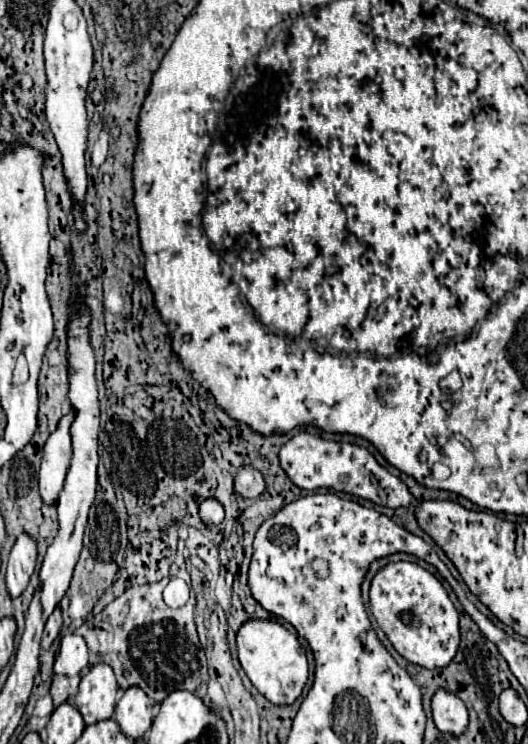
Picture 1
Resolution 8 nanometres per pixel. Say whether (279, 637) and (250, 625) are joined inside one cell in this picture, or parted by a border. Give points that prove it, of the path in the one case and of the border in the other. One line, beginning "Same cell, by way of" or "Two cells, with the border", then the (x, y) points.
Same cell, by way of (263, 640)

